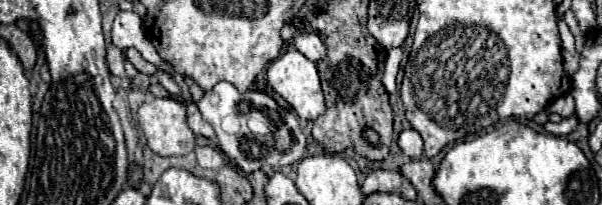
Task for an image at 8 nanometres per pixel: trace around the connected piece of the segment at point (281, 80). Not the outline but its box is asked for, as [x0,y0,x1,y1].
[267,50,325,120]

